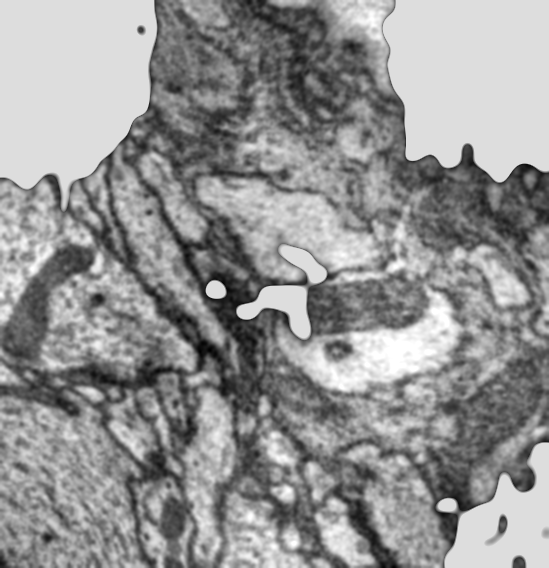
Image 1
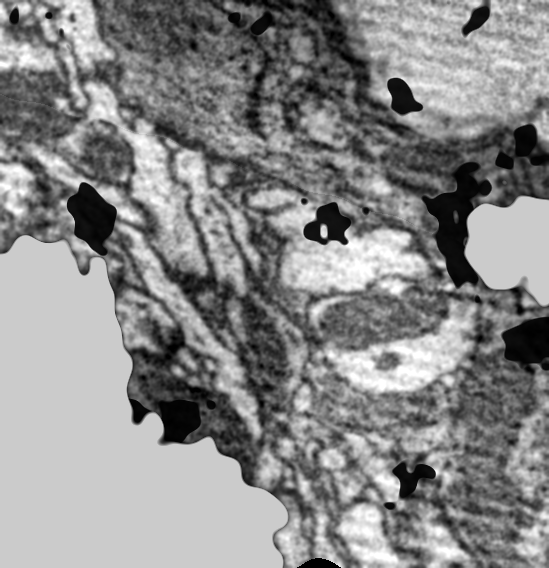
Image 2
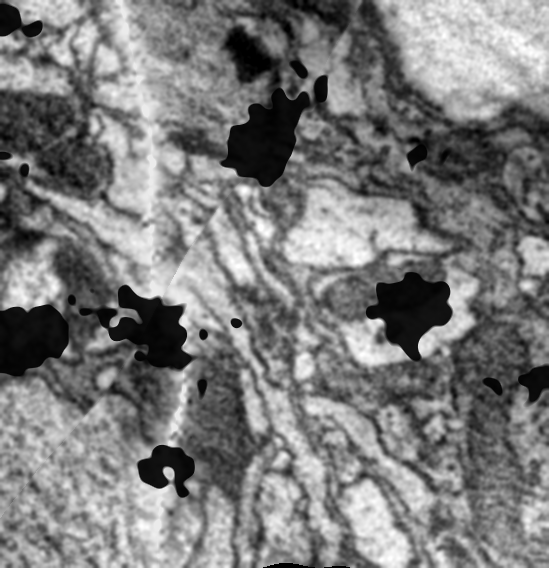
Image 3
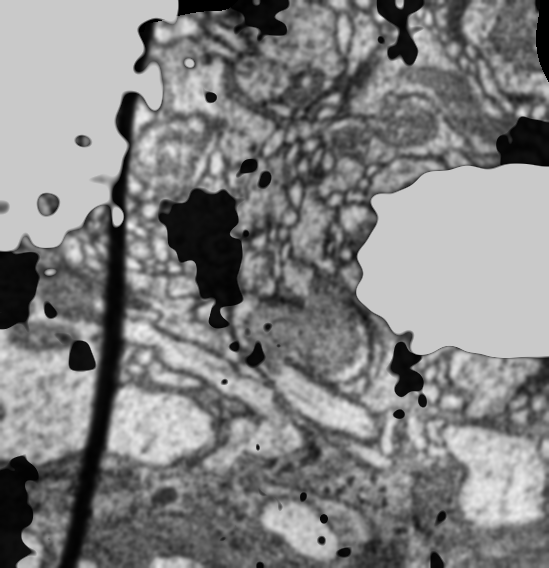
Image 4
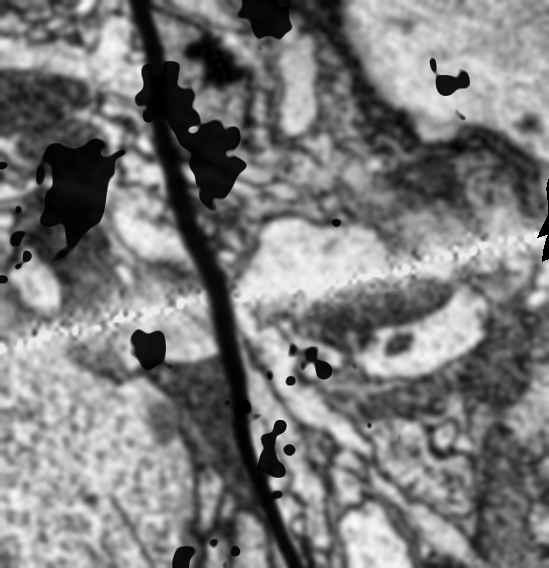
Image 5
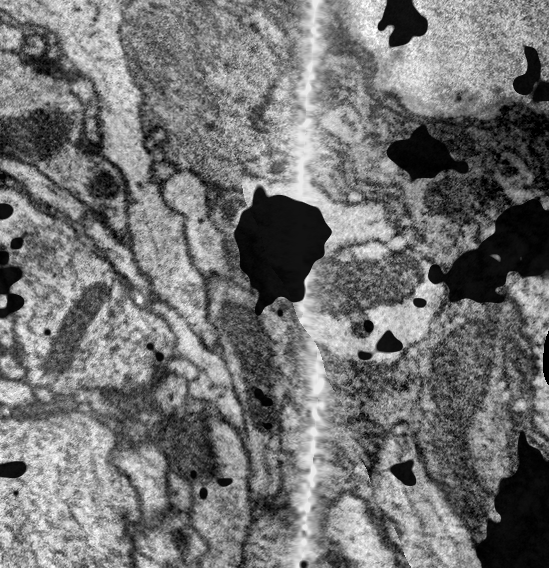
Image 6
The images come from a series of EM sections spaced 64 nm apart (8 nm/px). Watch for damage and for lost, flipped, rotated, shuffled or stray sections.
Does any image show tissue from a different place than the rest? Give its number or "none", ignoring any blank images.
4

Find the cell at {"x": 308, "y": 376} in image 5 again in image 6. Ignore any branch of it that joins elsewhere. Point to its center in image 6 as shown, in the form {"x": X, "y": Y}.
{"x": 290, "y": 418}

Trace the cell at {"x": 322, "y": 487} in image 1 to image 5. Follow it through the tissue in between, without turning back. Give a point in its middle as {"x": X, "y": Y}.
{"x": 348, "y": 487}

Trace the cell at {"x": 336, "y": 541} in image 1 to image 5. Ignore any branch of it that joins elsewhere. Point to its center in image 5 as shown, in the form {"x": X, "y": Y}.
{"x": 377, "y": 556}

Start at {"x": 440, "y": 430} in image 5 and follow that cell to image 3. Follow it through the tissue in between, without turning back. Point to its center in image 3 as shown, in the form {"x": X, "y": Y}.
{"x": 436, "y": 429}

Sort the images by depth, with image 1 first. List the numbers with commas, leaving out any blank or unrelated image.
1, 6, 2, 3, 5

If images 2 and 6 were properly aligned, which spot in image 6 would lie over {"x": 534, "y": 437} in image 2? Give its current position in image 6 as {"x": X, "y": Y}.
{"x": 501, "y": 404}

